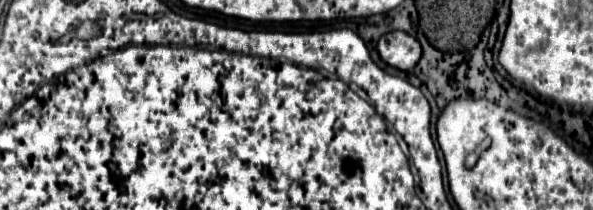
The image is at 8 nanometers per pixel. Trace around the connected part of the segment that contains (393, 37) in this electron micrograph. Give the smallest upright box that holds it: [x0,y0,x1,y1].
[378,32,422,70]

